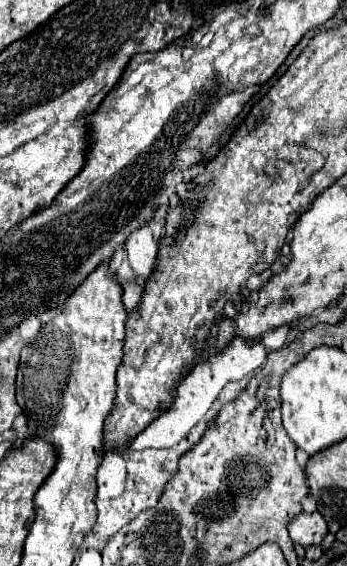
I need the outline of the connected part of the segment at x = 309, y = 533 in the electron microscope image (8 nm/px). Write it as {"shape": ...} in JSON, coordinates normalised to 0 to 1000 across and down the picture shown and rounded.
{"shape":[[[865,906],[830,924],[830,942],[847,959],[865,959],[870,966],[922,963],[928,952],[945,942],[934,913],[911,906]]]}

